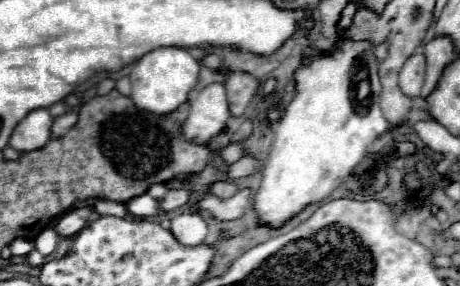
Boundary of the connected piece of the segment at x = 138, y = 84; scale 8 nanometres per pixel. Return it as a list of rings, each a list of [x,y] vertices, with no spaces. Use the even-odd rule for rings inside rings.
[[[181,47],[153,49],[145,57],[141,57],[139,61],[133,63],[133,69],[129,75],[131,83],[133,83],[131,101],[139,109],[149,111],[149,113],[157,113],[157,115],[171,113],[189,101],[189,93],[195,89],[195,85],[199,81],[199,73],[201,73],[201,63],[197,59],[193,59],[187,53],[187,49],[181,49]]]

